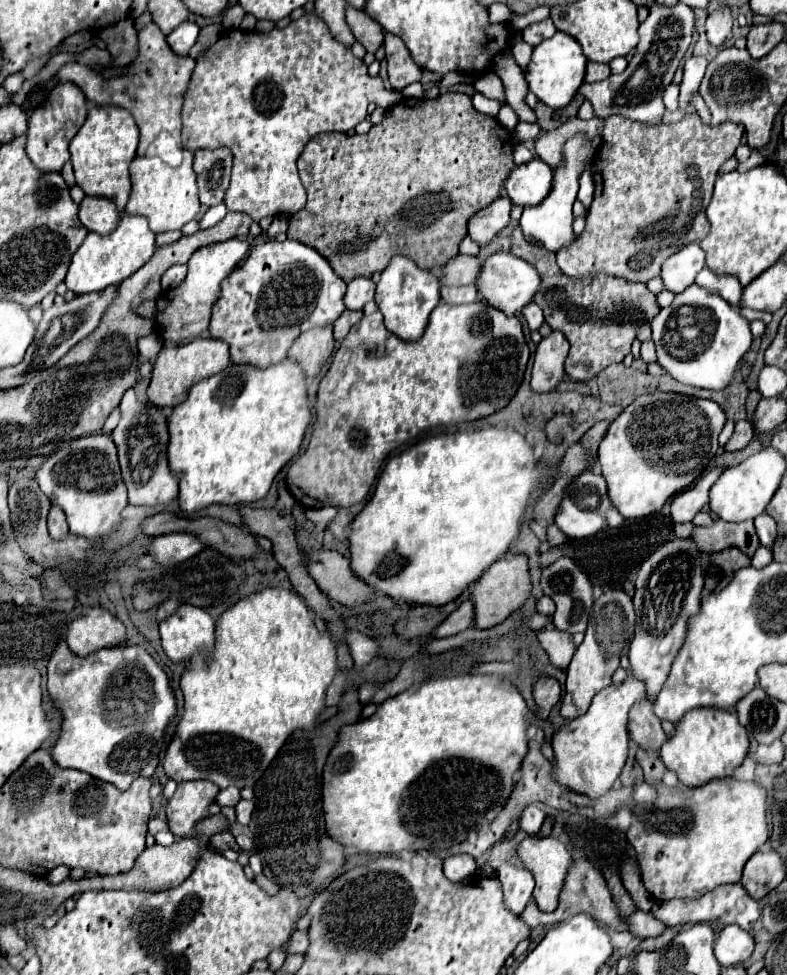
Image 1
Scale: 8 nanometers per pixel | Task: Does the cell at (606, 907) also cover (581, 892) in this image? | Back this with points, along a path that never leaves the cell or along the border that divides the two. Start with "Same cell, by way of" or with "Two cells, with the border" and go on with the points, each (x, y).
Same cell, by way of (593, 911)

